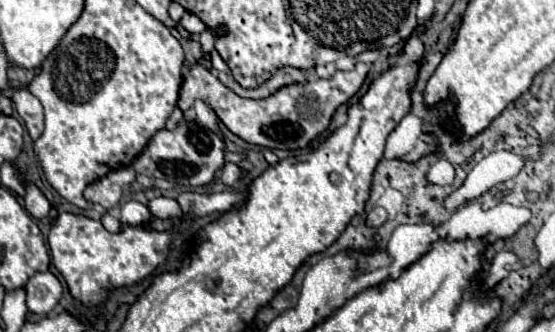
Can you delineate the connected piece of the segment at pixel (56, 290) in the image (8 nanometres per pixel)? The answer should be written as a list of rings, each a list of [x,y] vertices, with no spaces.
[[[50,271],[32,275],[32,279],[28,279],[26,305],[32,313],[36,315],[50,313],[60,301],[60,297],[62,297],[62,283]]]

